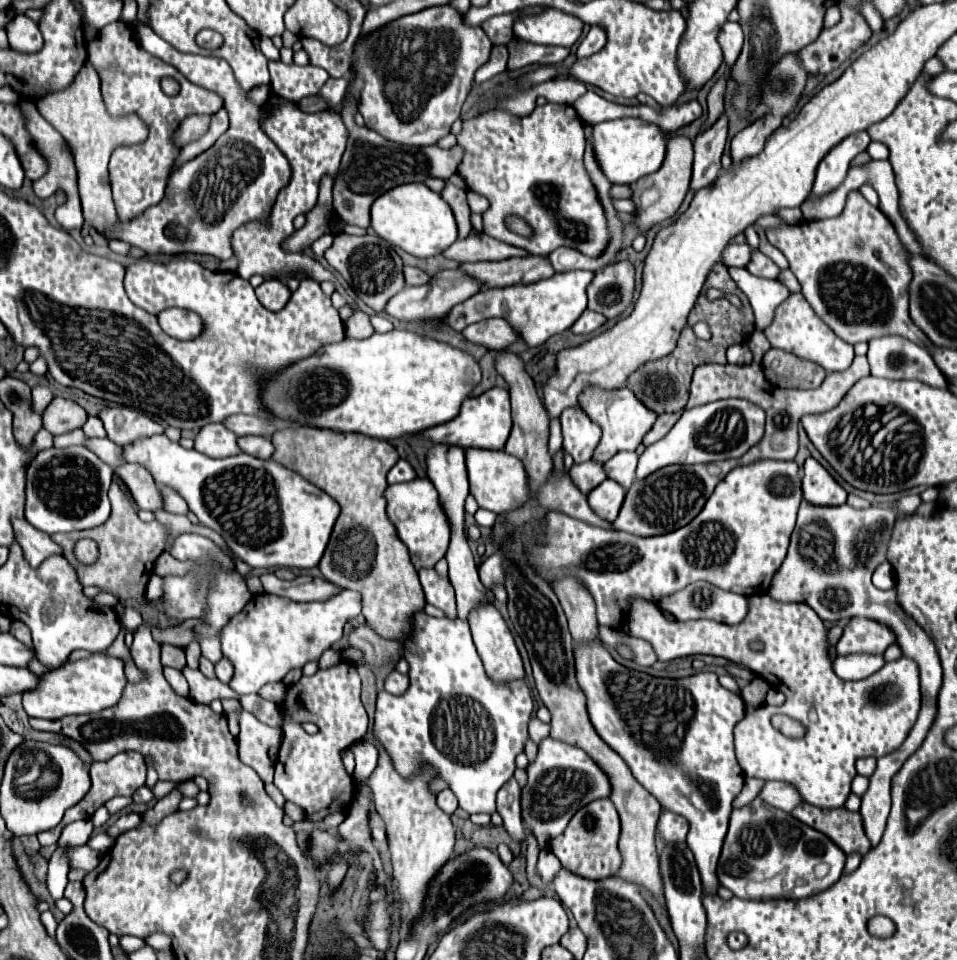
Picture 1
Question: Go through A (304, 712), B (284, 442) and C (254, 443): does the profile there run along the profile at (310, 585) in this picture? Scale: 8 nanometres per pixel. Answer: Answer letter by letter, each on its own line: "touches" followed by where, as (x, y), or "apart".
A: apart
B: touches (332, 583)
C: apart

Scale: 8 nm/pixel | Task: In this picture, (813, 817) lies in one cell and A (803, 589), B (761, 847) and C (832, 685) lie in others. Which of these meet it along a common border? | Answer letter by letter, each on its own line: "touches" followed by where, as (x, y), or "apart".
A: touches (864, 831)
B: touches (819, 831)
C: touches (820, 807)

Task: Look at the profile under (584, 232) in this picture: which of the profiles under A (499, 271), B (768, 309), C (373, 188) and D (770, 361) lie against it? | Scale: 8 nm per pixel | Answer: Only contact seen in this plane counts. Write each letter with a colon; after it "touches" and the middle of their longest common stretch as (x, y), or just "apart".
A: touches (538, 254)
B: apart
C: touches (461, 158)
D: apart

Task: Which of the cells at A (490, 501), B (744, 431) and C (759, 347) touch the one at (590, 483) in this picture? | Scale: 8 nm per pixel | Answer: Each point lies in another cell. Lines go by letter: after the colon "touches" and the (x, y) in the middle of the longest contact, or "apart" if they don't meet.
A: apart
B: apart
C: apart

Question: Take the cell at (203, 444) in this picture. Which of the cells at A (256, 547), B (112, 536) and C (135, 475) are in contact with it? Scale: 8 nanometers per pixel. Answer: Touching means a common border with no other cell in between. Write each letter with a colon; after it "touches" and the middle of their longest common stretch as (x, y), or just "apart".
A: touches (214, 457)
B: apart
C: apart

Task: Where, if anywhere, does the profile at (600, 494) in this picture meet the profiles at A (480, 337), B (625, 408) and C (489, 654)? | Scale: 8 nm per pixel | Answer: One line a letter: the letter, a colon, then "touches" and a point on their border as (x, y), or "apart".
A: apart
B: apart
C: apart

